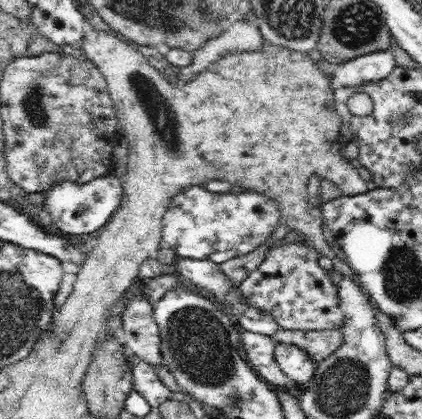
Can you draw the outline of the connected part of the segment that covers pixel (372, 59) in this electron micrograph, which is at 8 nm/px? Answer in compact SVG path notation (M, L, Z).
M390 48L364 54L337 65L332 75L332 85L334 88L354 87L370 81L376 82L388 77L395 67L396 62Z

